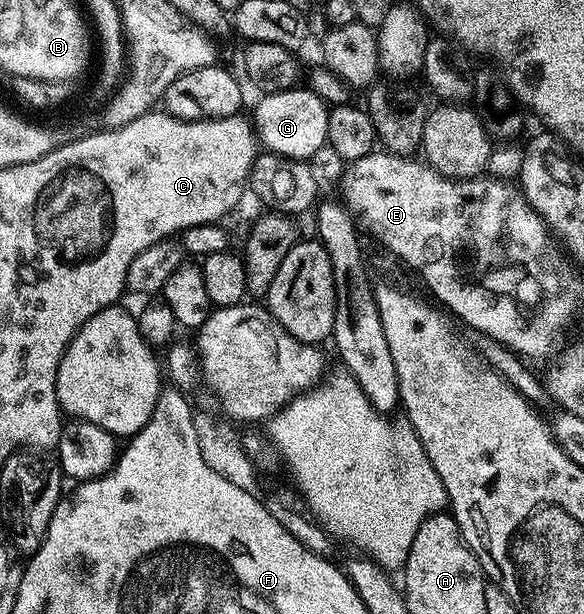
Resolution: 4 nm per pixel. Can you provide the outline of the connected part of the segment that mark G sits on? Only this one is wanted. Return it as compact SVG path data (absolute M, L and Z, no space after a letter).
M294 86L282 92L270 92L260 97L261 101L253 108L251 125L255 133L255 139L266 152L274 152L280 156L286 156L292 160L312 161L312 156L322 147L326 147L328 116L330 105L326 104L321 97L313 93L312 87Z

